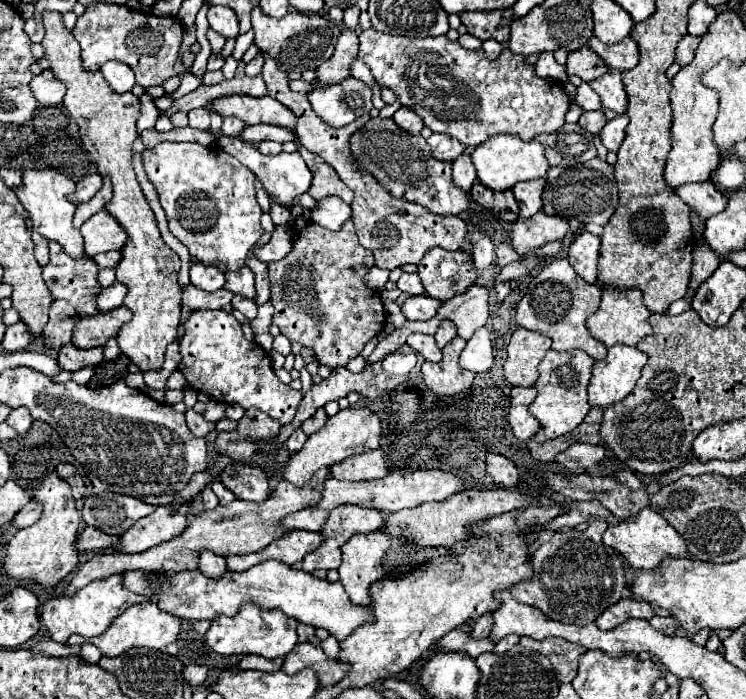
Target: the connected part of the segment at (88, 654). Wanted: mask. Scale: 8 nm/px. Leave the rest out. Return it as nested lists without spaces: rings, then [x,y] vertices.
[[[82,644],[82,652],[80,652],[80,656],[82,656],[86,662],[96,664],[96,662],[102,658],[102,652],[100,652],[94,644]]]

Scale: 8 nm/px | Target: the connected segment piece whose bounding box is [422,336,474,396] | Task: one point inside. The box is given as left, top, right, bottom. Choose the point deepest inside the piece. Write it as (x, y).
(448, 378)

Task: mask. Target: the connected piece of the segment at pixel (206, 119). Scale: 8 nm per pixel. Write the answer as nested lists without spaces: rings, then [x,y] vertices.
[[[196,108],[190,114],[190,126],[198,130],[208,130],[210,128],[210,112],[208,108]]]

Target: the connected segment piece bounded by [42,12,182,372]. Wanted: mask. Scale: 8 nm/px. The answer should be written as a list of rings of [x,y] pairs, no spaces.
[[[42,12],[42,22],[46,26],[46,36],[42,42],[42,46],[46,48],[46,60],[52,64],[54,76],[60,78],[68,88],[64,96],[64,106],[78,122],[80,138],[84,142],[84,148],[94,158],[98,172],[112,180],[114,198],[112,204],[106,204],[106,208],[128,230],[128,244],[122,248],[122,262],[116,268],[116,280],[128,286],[124,306],[128,306],[134,316],[120,328],[116,342],[120,346],[120,352],[126,354],[130,362],[134,362],[142,372],[160,370],[164,362],[164,352],[168,344],[174,342],[176,326],[180,320],[182,290],[176,282],[180,258],[164,244],[154,220],[154,212],[148,206],[132,168],[132,144],[138,136],[136,118],[140,100],[132,92],[114,92],[100,70],[88,72],[82,68],[80,44],[62,24],[62,14]]]

